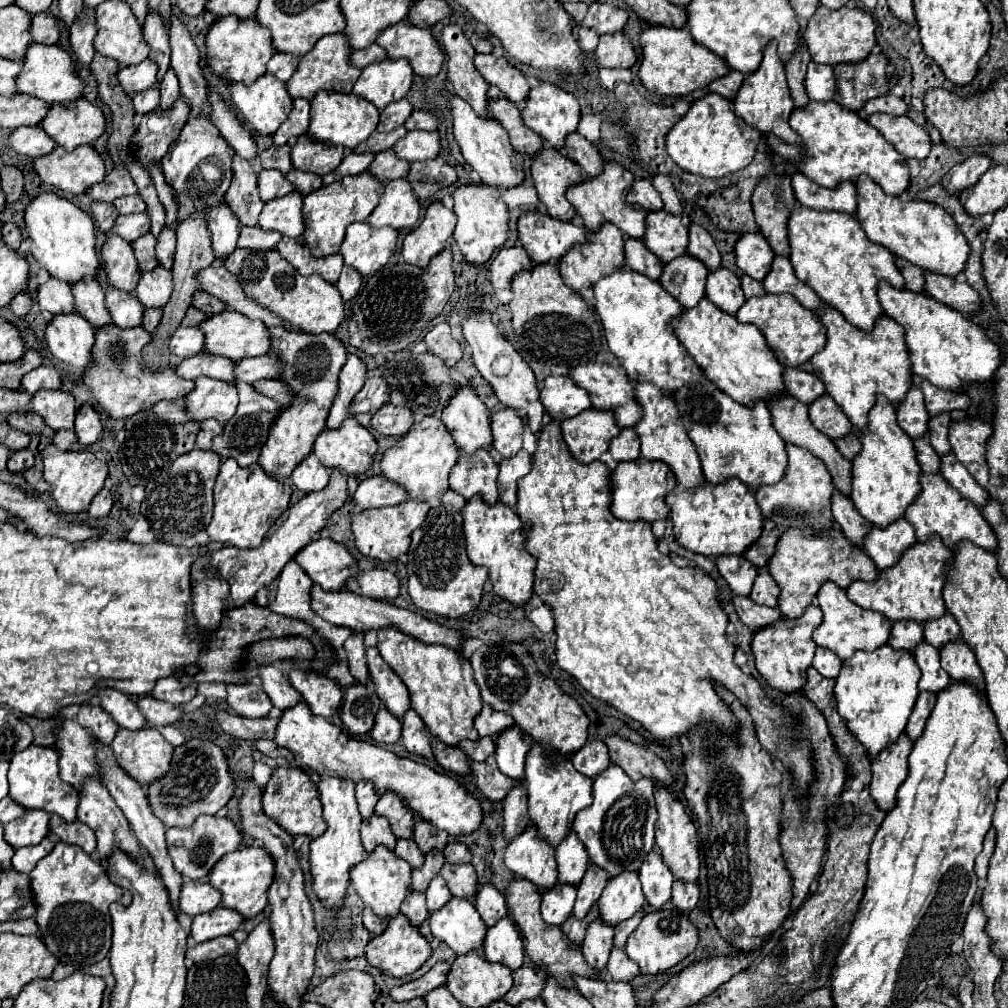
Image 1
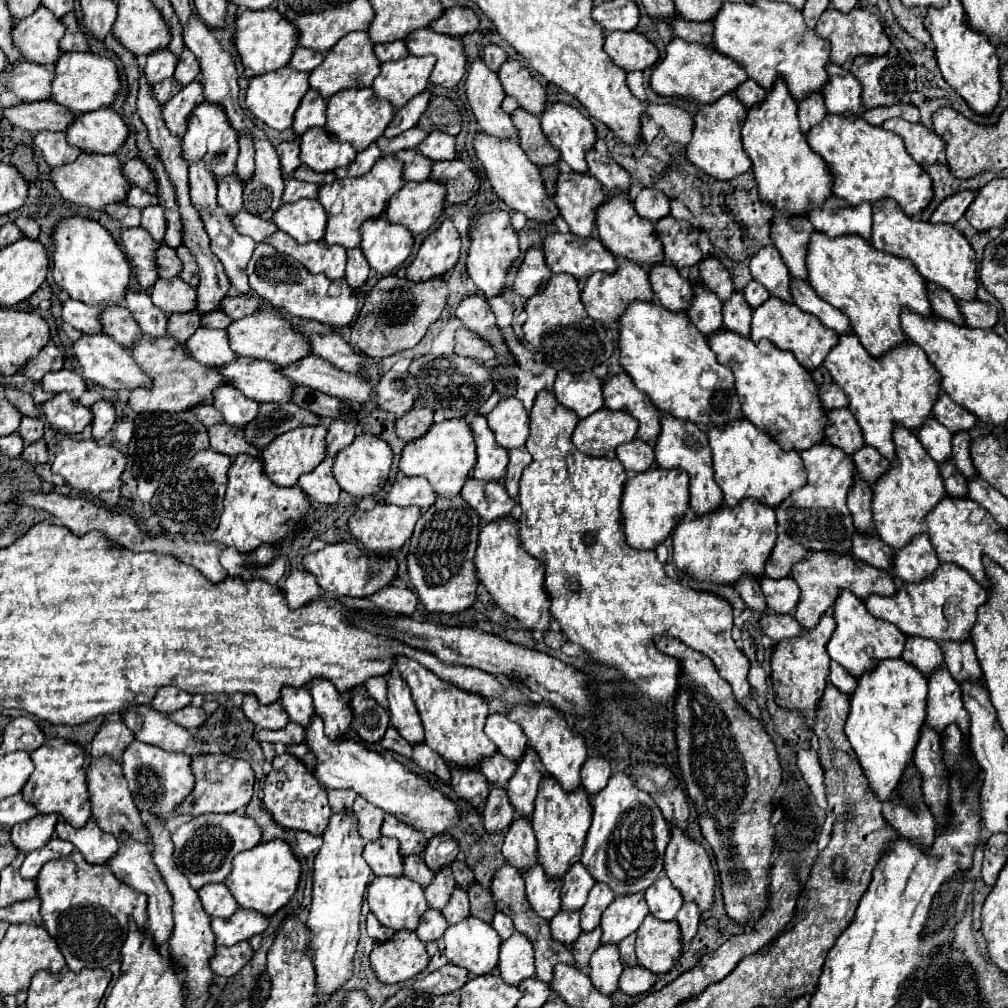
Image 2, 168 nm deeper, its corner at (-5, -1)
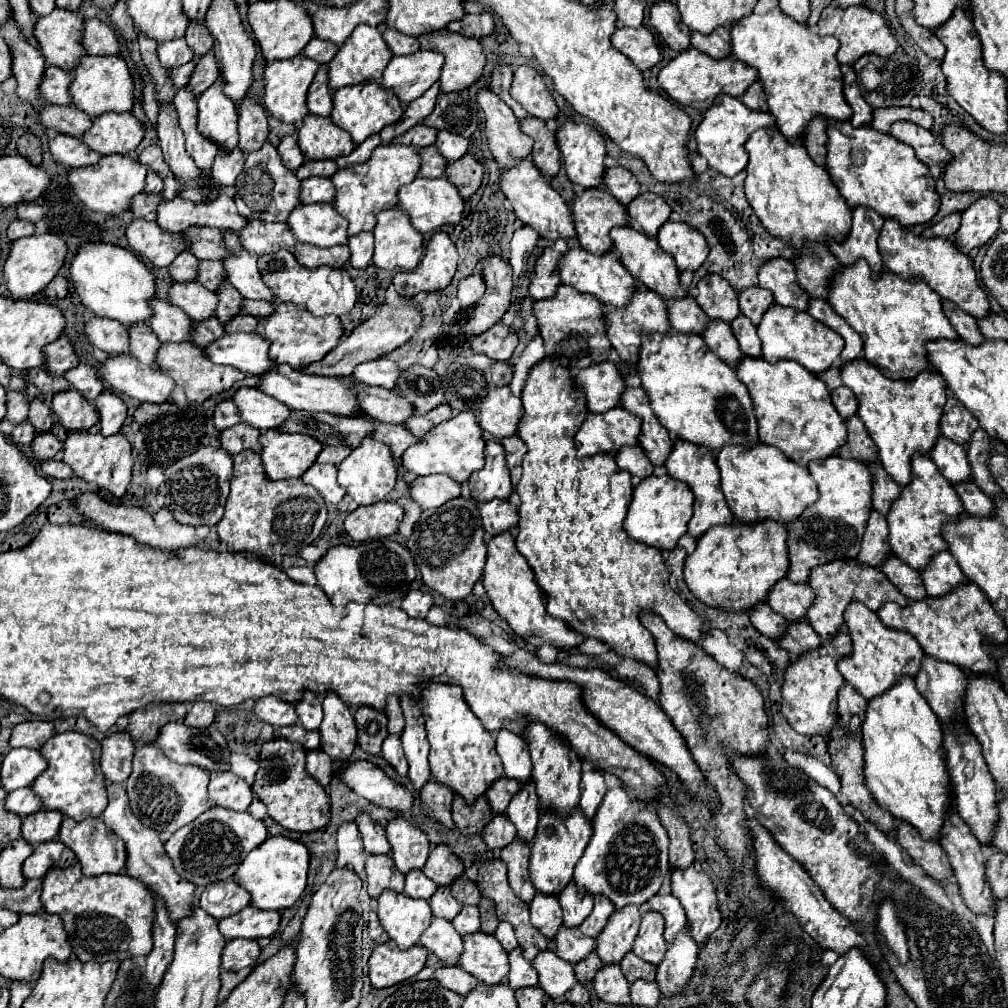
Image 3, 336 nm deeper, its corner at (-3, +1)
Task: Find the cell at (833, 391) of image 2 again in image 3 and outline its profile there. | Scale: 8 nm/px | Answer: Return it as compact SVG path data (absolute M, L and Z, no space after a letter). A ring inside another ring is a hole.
M840 386L840 388L832 390L832 402L834 402L834 408L838 410L838 414L842 418L854 416L856 410L858 410L858 400L856 400L854 392L846 386Z

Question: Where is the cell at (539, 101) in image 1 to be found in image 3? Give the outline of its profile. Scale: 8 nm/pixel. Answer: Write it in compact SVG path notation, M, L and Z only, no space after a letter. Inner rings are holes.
M566 120L556 130L558 148L566 166L566 174L582 188L594 188L604 174L604 138L590 124Z

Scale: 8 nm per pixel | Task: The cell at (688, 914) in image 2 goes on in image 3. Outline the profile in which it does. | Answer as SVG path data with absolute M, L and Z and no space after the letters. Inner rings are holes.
M688 924L676 934L676 940L668 944L666 956L656 970L656 982L662 994L676 994L690 978L696 964L698 944L688 936Z

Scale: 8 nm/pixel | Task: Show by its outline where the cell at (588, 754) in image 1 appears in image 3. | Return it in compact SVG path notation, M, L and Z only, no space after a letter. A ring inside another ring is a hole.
M588 770L582 772L582 782L580 782L580 810L592 818L606 794L606 782L600 770Z

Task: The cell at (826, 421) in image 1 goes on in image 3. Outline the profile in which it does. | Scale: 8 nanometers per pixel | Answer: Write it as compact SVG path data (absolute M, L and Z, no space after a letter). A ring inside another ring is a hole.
M852 416L846 420L846 428L848 428L848 438L840 446L838 454L842 458L854 458L854 460L862 460L862 462L876 460L878 450L876 450L872 438L868 436L862 420L858 416Z

